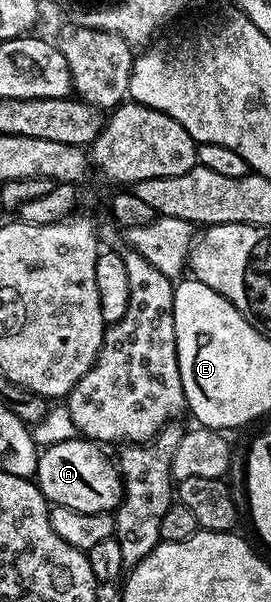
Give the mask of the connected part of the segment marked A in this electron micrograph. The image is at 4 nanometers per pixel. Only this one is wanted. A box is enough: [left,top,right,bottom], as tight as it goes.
[34,436,124,514]

